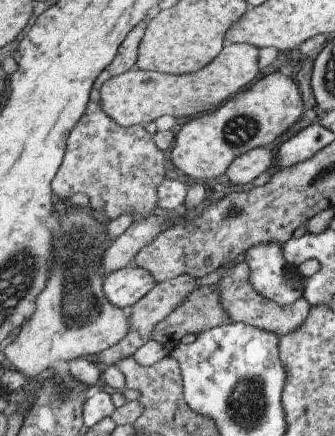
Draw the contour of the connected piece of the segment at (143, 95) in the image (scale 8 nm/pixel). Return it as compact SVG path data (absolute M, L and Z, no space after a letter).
M229 44L209 65L190 74L164 74L135 67L124 74L108 79L102 87L102 108L121 127L144 126L164 115L176 119L194 117L206 111L215 111L237 95L258 75L261 49L251 44Z

